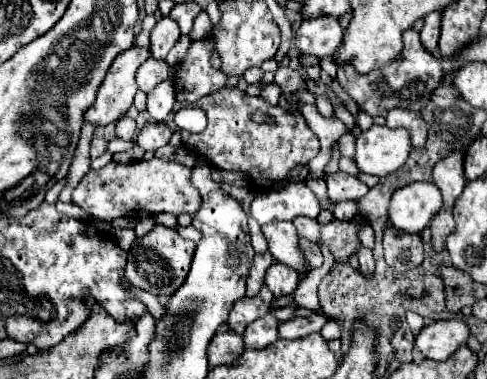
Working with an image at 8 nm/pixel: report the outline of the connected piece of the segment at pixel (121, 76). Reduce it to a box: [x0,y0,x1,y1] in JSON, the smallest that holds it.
[84,45,150,125]

